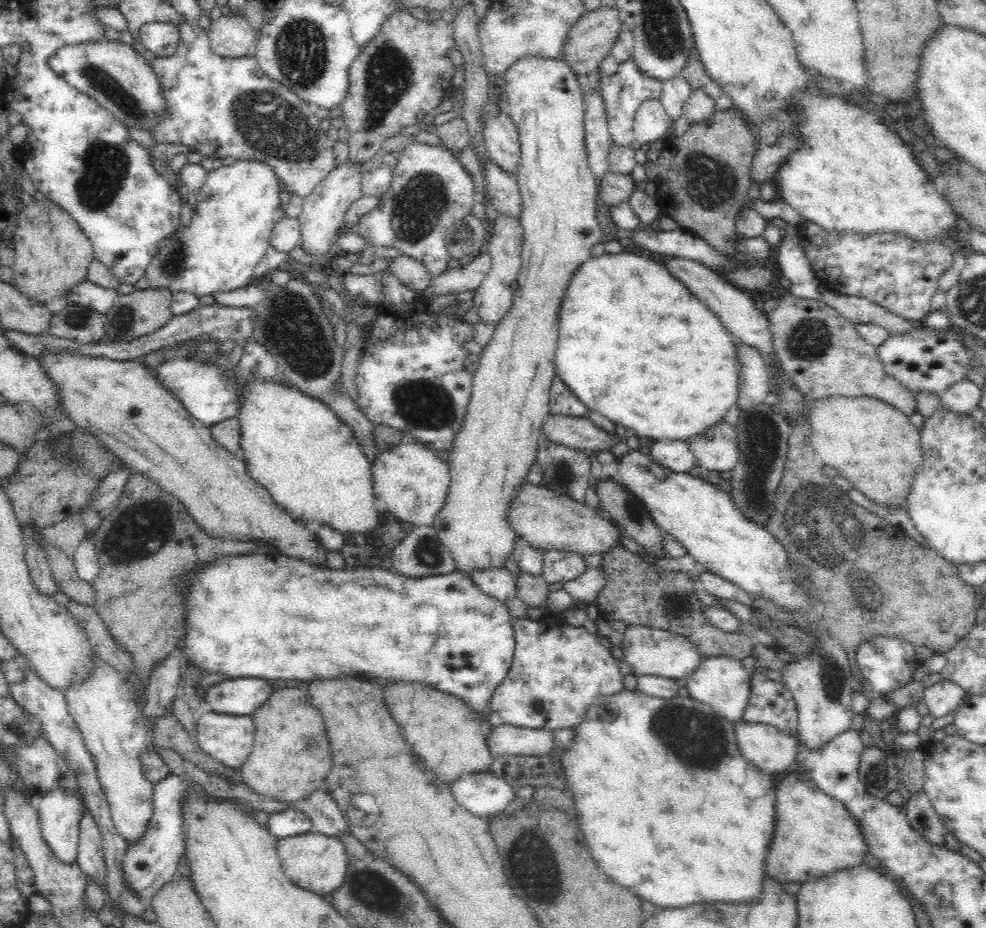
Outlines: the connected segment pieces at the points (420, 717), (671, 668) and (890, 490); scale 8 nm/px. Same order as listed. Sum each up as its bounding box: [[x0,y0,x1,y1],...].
[[383,683,493,788],[621,625,702,680],[808,397,924,510]]

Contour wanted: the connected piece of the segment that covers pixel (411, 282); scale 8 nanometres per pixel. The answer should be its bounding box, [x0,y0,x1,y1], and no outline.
[383,255,434,294]

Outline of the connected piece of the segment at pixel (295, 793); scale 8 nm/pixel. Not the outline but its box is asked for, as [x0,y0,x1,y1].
[238,688,333,806]

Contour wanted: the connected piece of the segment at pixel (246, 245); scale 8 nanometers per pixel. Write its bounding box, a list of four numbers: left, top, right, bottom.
[133,160,284,297]

